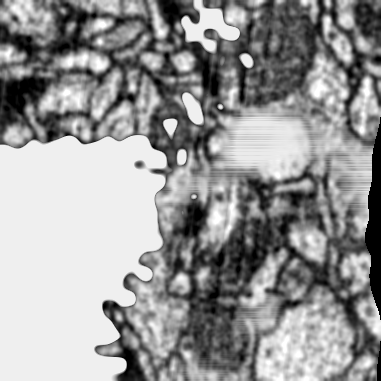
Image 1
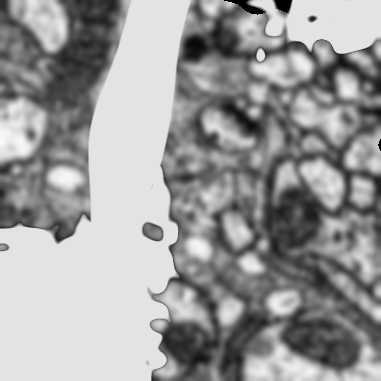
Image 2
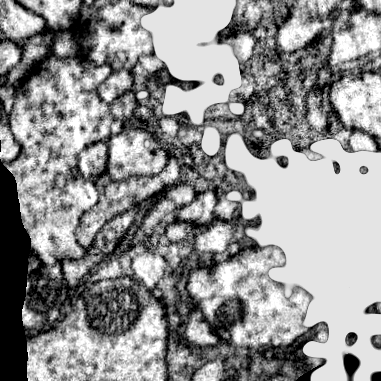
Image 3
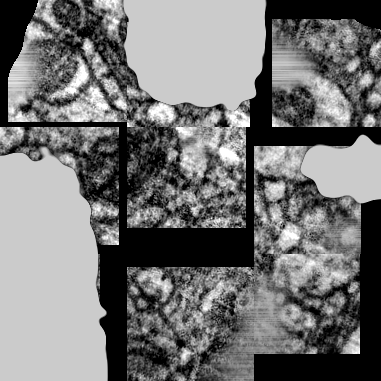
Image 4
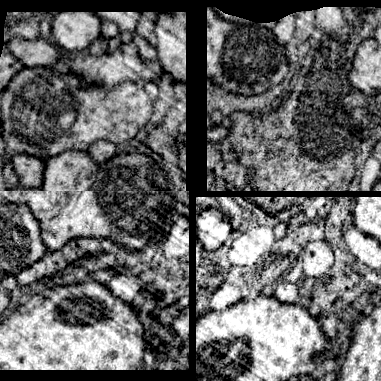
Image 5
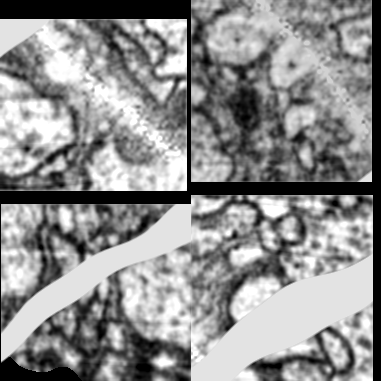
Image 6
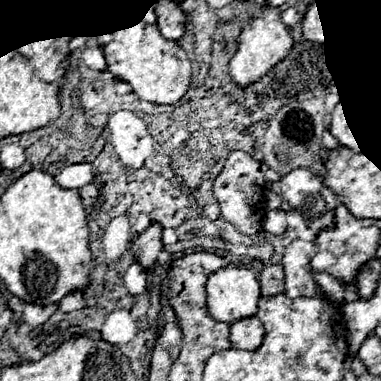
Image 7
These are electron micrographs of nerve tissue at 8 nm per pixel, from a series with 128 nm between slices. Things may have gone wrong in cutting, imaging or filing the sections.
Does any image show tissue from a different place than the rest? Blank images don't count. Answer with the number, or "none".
1

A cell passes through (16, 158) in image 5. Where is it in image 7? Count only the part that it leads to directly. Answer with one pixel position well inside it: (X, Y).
(247, 334)

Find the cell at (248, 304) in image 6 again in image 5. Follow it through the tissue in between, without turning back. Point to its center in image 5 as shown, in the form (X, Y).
(66, 178)

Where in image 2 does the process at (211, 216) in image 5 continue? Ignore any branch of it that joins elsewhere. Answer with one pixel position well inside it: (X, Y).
(238, 233)

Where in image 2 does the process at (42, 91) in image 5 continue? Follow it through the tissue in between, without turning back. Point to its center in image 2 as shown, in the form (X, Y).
(340, 123)

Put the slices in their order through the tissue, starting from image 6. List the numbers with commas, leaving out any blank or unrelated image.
6, 3, 7, 2, 4, 5

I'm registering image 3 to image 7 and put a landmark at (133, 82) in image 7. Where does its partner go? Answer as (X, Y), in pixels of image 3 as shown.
(364, 135)

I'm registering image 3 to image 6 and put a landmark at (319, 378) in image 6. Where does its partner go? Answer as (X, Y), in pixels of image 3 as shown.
(108, 189)

